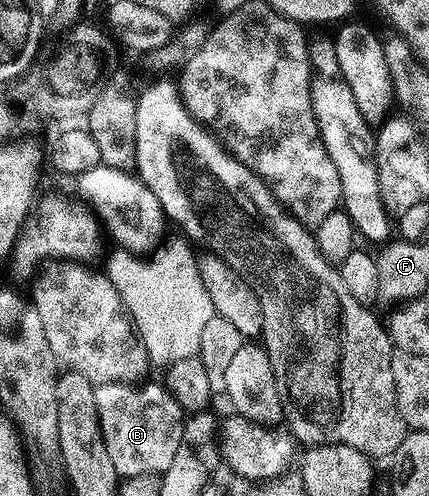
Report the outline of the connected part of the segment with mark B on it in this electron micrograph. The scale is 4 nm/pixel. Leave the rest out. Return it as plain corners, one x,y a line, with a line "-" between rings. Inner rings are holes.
161,381
149,382
141,386
129,382
109,382
94,388
96,416
100,432
104,436
104,448
108,448
108,456
112,460
112,465
116,467
119,479
145,474
163,474
168,464
172,464
176,447
180,445
184,411

